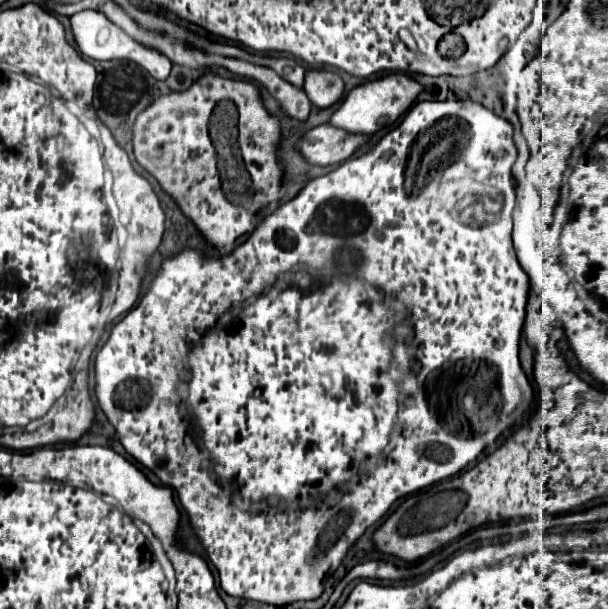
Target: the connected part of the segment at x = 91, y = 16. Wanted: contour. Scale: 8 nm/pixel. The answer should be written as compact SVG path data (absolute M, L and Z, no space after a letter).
M94 9L80 11L80 13L76 13L76 15L70 17L70 23L72 23L74 39L76 39L82 55L86 55L90 59L98 59L98 61L132 59L138 65L142 65L156 79L166 79L170 75L172 63L170 63L170 59L166 55L162 55L156 49L150 49L150 47L144 47L144 45L136 43L132 37L128 37L128 33L124 33L118 25L114 25L102 11L94 11Z

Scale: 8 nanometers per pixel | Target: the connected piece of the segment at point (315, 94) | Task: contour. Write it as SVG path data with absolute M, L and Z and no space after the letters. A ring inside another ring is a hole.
M310 69L306 73L304 91L312 105L316 107L330 107L334 105L344 93L344 81L340 75L328 69Z

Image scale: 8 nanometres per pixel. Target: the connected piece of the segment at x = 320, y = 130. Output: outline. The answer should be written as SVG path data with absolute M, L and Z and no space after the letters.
M330 123L318 125L298 141L298 151L314 165L332 165L346 161L360 149L370 135L354 135Z

